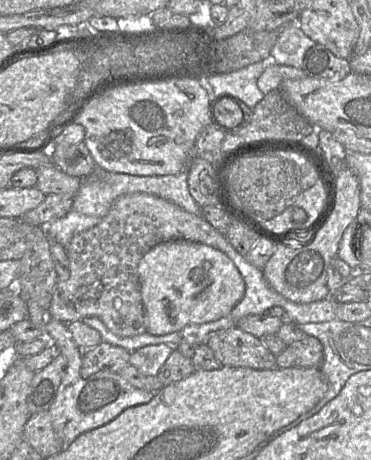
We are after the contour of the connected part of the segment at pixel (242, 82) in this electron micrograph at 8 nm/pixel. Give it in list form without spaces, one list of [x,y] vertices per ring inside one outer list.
[[[260,61],[228,73],[206,73],[199,83],[207,90],[210,102],[222,96],[231,96],[253,109],[265,96],[258,88],[257,81],[268,62]]]

